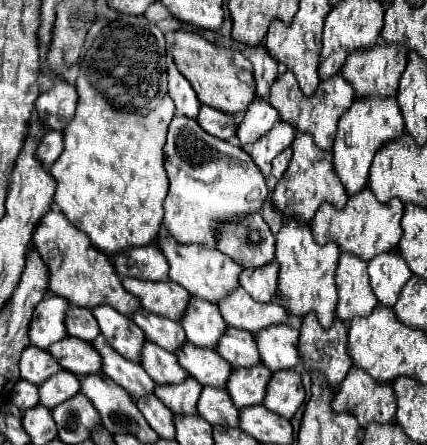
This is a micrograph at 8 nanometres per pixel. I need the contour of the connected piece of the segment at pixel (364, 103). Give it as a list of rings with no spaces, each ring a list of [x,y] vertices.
[[[366,97],[356,99],[352,107],[340,117],[338,121],[338,133],[334,141],[334,171],[344,185],[344,189],[350,195],[360,193],[368,185],[368,169],[372,165],[372,159],[378,149],[382,149],[386,143],[396,141],[404,135],[404,119],[398,109],[396,97]]]

